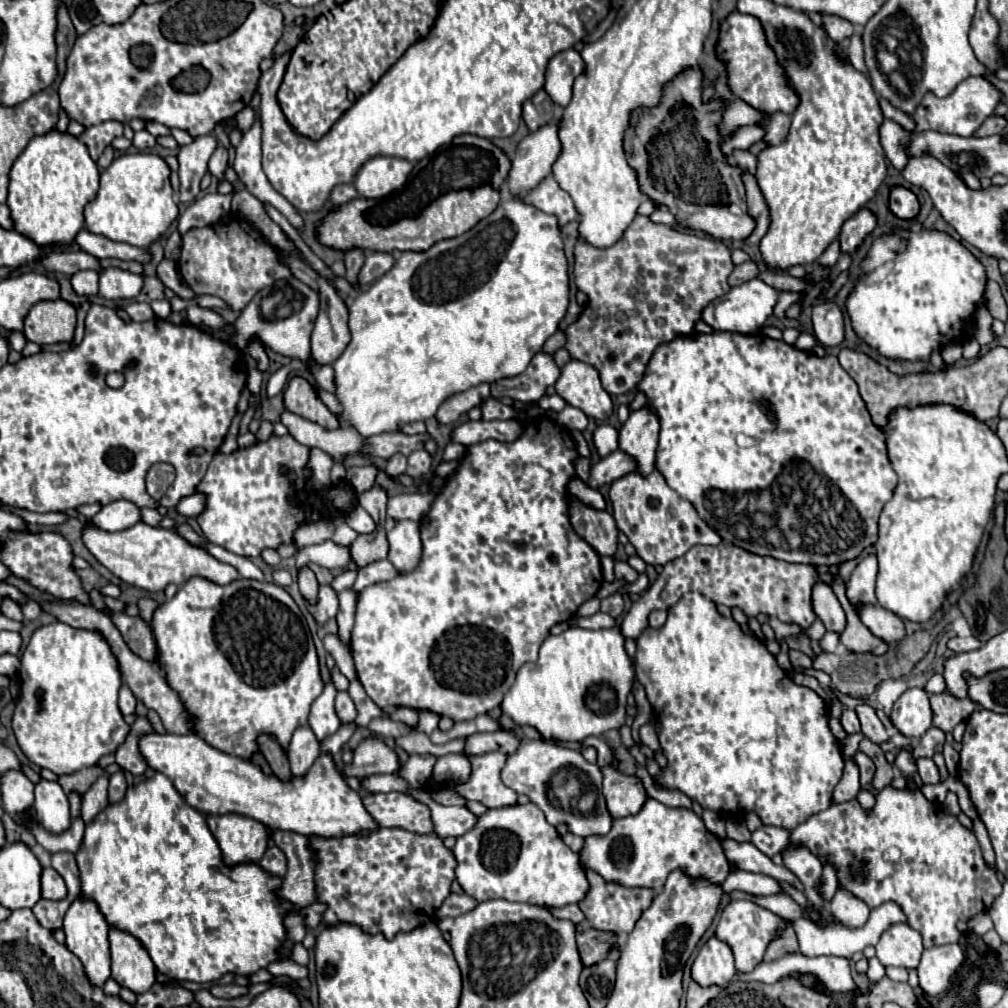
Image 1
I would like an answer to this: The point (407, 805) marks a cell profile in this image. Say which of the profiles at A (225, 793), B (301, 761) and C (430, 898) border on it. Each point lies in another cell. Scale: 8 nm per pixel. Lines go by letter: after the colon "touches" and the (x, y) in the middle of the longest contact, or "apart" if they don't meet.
A: touches (369, 812)
B: apart
C: touches (407, 830)

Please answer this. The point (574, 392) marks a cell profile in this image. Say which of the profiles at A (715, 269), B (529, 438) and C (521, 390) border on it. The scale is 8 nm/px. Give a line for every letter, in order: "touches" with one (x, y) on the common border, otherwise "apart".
A: touches (598, 374)
B: apart
C: touches (558, 377)

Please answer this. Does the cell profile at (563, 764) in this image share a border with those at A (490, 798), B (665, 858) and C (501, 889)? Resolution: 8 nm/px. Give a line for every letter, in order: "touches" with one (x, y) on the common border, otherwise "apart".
A: touches (503, 781)
B: touches (602, 834)
C: touches (541, 811)

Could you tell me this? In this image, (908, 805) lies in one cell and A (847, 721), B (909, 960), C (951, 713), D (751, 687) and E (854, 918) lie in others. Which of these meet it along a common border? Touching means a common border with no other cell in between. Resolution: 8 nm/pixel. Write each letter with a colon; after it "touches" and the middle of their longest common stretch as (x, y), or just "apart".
A: apart
B: touches (918, 932)
C: apart
D: touches (811, 815)
E: touches (856, 896)

